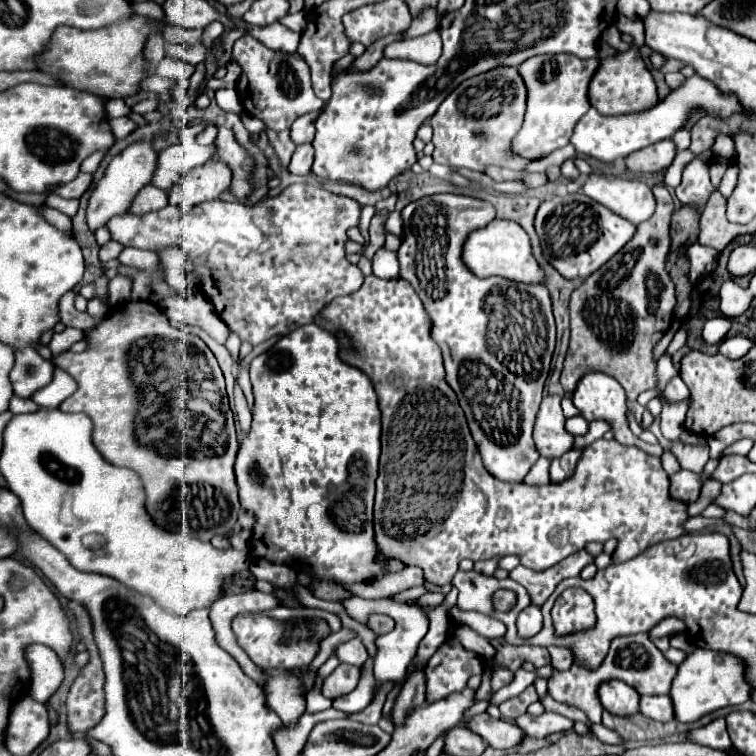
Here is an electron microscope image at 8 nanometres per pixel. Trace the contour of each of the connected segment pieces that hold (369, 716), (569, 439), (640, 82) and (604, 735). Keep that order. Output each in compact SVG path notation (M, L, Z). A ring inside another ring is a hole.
M383 683L377 697L373 699L371 705L367 705L363 711L357 711L357 713L351 713L349 719L353 721L359 721L359 723L367 723L367 725L377 725L377 721L381 719L381 709L383 709L383 703L385 703L385 695L389 693L389 689L393 689L393 683Z
M561 395L543 397L537 419L535 419L533 435L535 435L535 446L543 457L554 460L571 450L575 437L565 429ZM552 454L556 454L556 458L552 458Z
M618 14L615 21L616 27L622 33L629 34L633 37L633 49L629 49L627 53L621 55L613 55L613 57L603 57L591 83L589 83L589 101L591 107L595 107L601 115L621 115L621 113L637 113L637 111L647 111L653 107L653 103L659 101L657 97L657 87L655 81L651 77L651 73L647 71L639 49L645 44L645 29L641 21L633 21Z
M593 725L591 731L597 735L597 738L603 743L623 745L624 740L615 731L611 731L611 729L603 727L603 725Z

